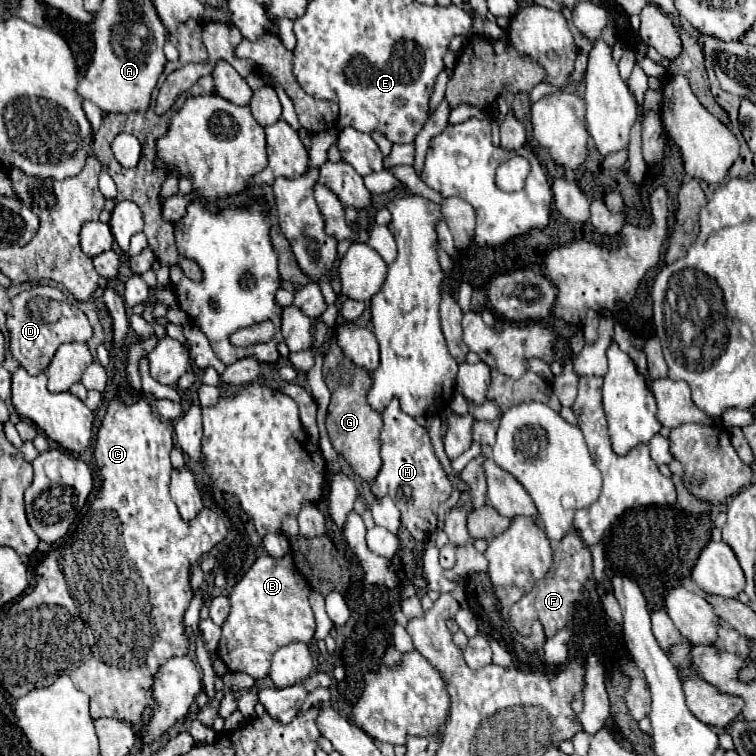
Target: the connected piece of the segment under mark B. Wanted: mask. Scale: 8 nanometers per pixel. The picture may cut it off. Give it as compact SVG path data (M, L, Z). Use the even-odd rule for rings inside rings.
M262 554L256 558L252 568L228 594L230 614L222 624L222 638L218 656L226 668L236 674L244 672L256 680L264 678L270 670L274 652L288 642L310 642L314 636L314 614L308 604L310 586L304 576L296 570L292 556L280 560Z

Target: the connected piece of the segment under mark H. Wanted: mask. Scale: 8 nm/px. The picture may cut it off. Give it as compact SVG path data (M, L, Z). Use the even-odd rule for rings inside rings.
M392 398L388 408L382 412L382 420L384 420L380 436L382 468L372 484L372 494L376 498L384 498L388 494L400 508L402 524L406 526L406 530L416 540L426 542L436 530L436 512L440 504L444 504L450 498L452 484L434 454L426 428L422 428L412 416L404 414L396 398Z

